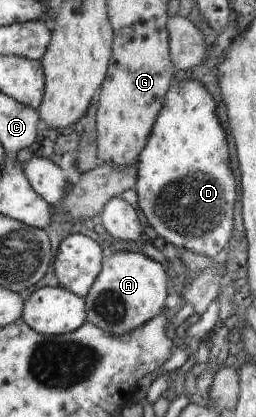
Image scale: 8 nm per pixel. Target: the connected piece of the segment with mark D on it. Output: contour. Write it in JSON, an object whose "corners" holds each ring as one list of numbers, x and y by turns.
{"corners":[[183,79,172,83,145,148,138,156,136,192,138,207,145,214,149,225,165,242,219,260,233,230,237,186,236,172,232,172,229,166,227,133,216,114,216,106,213,95,197,80]]}

